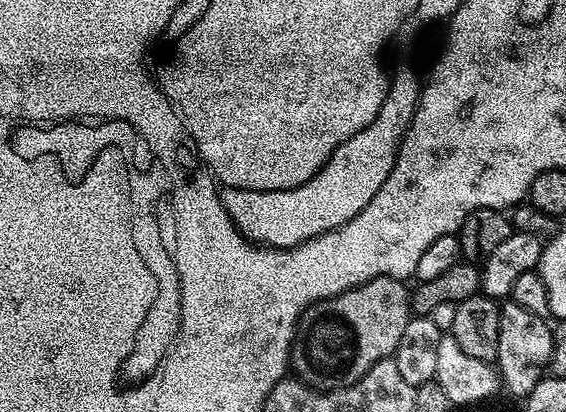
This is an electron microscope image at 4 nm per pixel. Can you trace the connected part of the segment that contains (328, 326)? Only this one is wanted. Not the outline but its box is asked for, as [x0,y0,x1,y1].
[289,276,412,392]

